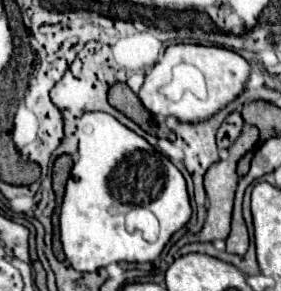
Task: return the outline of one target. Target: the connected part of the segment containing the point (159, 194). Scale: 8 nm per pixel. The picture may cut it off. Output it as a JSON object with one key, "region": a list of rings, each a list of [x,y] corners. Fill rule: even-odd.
{"region":[[[105,112],[83,114],[77,126],[77,138],[79,138],[79,160],[75,162],[71,170],[71,178],[67,180],[65,198],[63,198],[63,206],[59,214],[60,239],[63,242],[63,250],[67,254],[69,264],[81,272],[93,272],[113,262],[153,262],[157,260],[165,244],[171,240],[171,236],[177,230],[181,230],[193,214],[183,174],[175,168],[175,164],[167,156],[157,152],[145,138],[131,132],[111,114],[105,114]],[[135,206],[145,206],[157,216],[161,224],[157,242],[143,240],[139,232],[127,232],[123,224],[125,214]]]}

